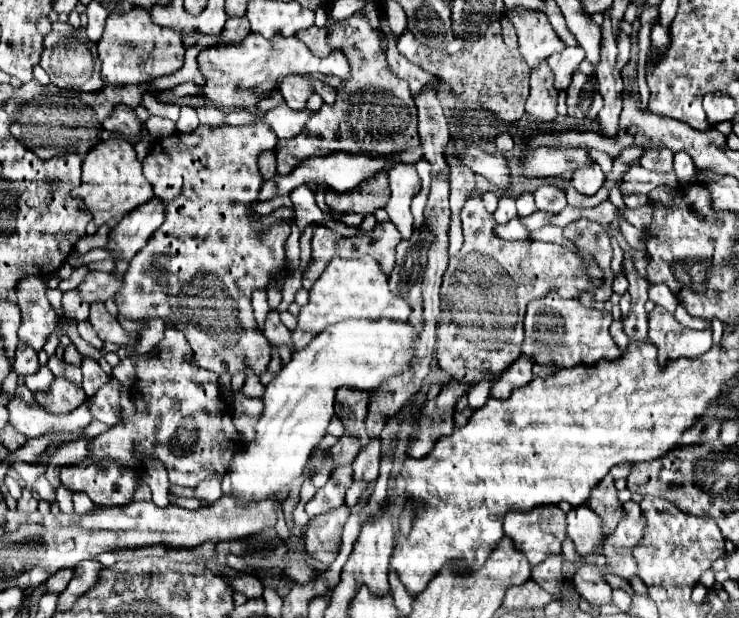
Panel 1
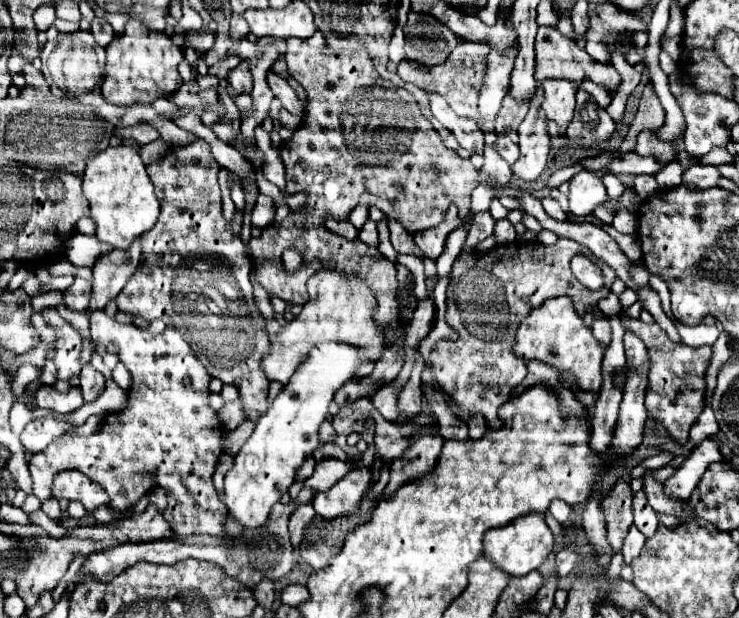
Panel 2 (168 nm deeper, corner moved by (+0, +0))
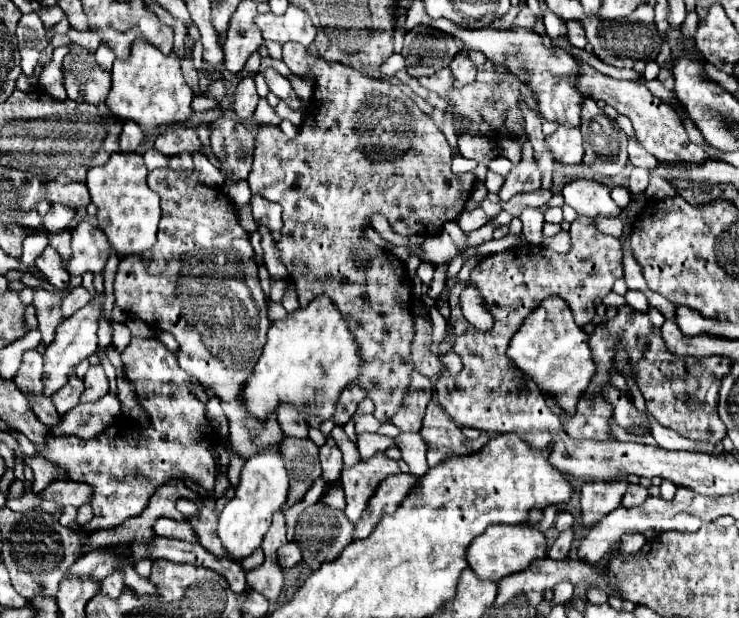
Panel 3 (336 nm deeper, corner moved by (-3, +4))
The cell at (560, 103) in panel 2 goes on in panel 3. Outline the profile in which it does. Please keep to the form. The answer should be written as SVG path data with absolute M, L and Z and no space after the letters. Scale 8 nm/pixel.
M563 125L545 141L547 151L553 155L555 161L565 165L575 165L583 161L583 137L579 129L565 129Z

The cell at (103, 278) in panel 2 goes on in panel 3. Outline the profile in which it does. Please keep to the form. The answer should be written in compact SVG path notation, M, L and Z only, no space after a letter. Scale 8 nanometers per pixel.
M99 293L89 305L85 305L85 309L79 309L73 317L63 319L63 323L57 327L53 343L43 353L43 359L45 359L45 367L43 367L43 375L41 375L41 381L43 381L41 393L43 395L51 397L55 391L59 391L67 381L69 369L73 369L83 359L95 355L95 351L97 351L97 321L103 311L103 301L105 301L105 293Z

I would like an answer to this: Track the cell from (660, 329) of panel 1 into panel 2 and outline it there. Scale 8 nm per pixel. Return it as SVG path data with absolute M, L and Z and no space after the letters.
M626 319L624 327L634 329L650 349L650 383L646 391L648 415L662 423L678 443L686 443L688 431L702 411L702 395L706 389L704 373L710 363L712 349L708 345L688 347L686 343L674 343L656 321L646 325L640 319Z

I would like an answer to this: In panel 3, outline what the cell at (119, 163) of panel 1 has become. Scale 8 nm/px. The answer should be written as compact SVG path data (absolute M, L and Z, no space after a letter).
M115 153L105 165L89 169L85 184L91 193L91 203L97 207L101 231L119 255L139 255L153 247L161 207L159 195L147 187L147 167L141 155Z

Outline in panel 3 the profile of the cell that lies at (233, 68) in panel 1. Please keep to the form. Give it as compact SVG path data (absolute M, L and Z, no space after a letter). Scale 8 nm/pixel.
M241 79L241 83L237 85L237 91L235 91L235 99L233 99L233 111L237 115L239 121L247 121L253 113L255 113L255 107L257 107L257 101L259 101L259 95L255 91L255 83L253 79Z

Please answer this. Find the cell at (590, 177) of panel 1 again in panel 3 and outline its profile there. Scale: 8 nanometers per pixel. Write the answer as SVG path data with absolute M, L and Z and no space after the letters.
M573 181L565 185L565 203L587 217L617 217L621 209L609 195L609 187L597 181Z

